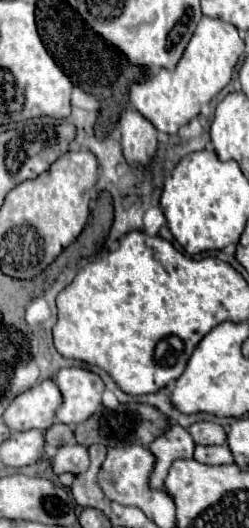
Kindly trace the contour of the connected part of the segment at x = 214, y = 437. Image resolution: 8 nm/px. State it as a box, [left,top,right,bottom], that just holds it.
[188,421,226,445]

